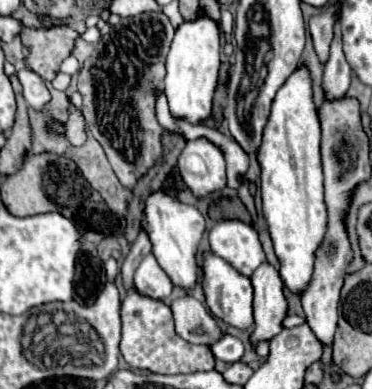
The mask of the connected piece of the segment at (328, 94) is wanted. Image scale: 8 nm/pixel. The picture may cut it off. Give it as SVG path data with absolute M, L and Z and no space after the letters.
M335 26L335 38L331 42L331 56L325 64L323 74L323 96L325 100L341 100L347 96L347 90L351 86L351 66L345 60L343 48L341 48L341 28Z

